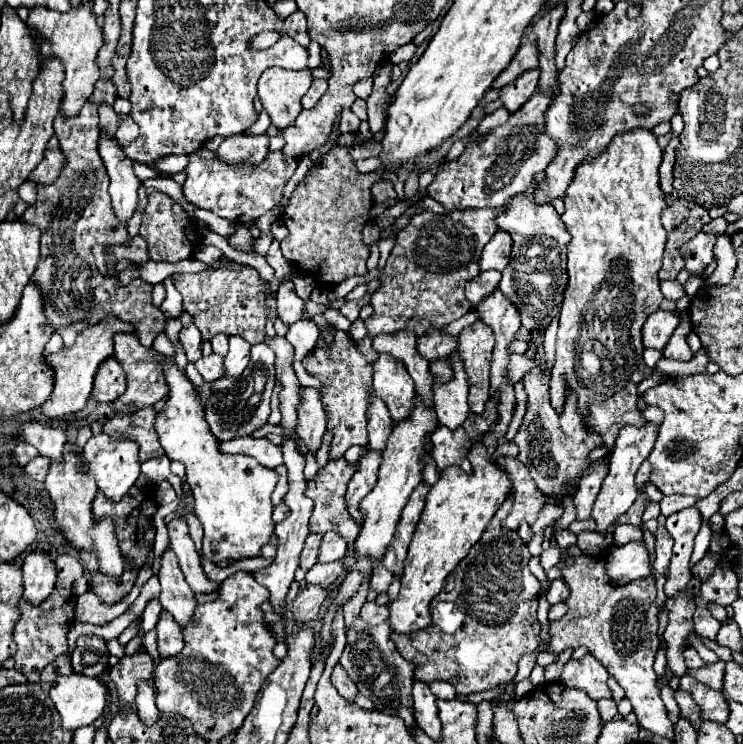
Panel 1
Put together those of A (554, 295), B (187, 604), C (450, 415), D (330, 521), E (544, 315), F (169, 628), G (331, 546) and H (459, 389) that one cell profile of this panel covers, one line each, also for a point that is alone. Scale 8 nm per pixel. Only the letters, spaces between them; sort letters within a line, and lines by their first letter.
A E
B
C H
D
F
G

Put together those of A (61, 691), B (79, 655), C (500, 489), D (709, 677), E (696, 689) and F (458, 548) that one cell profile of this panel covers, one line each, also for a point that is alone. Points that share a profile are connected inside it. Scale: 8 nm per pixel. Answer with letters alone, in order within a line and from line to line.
A
B
C F
D
E

